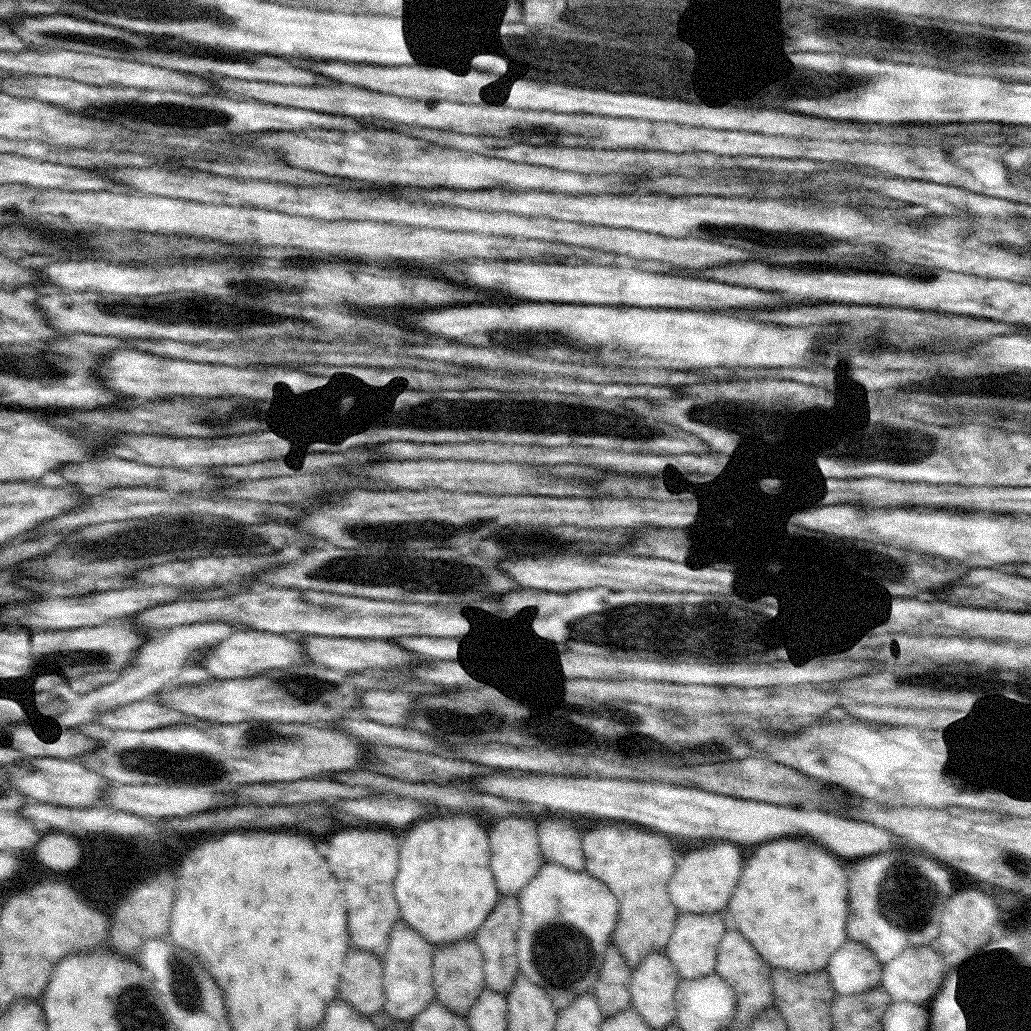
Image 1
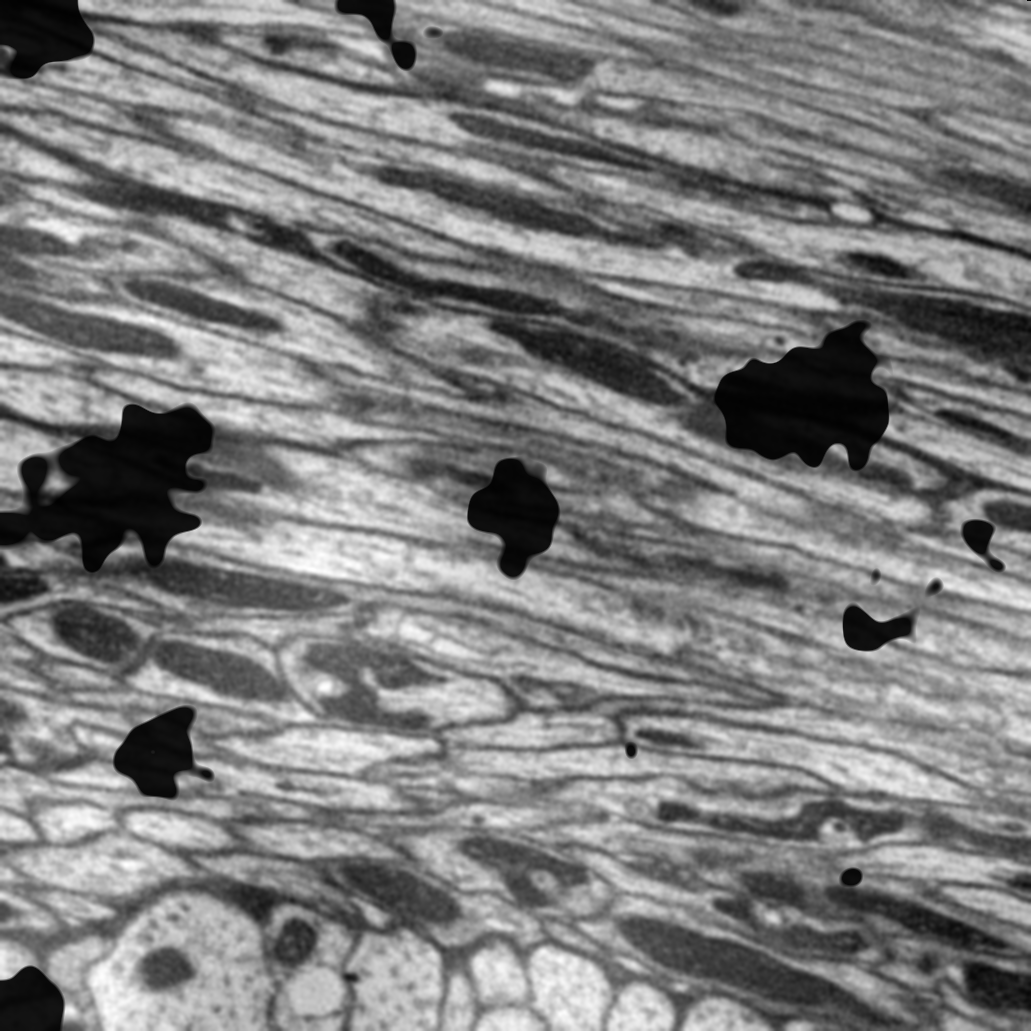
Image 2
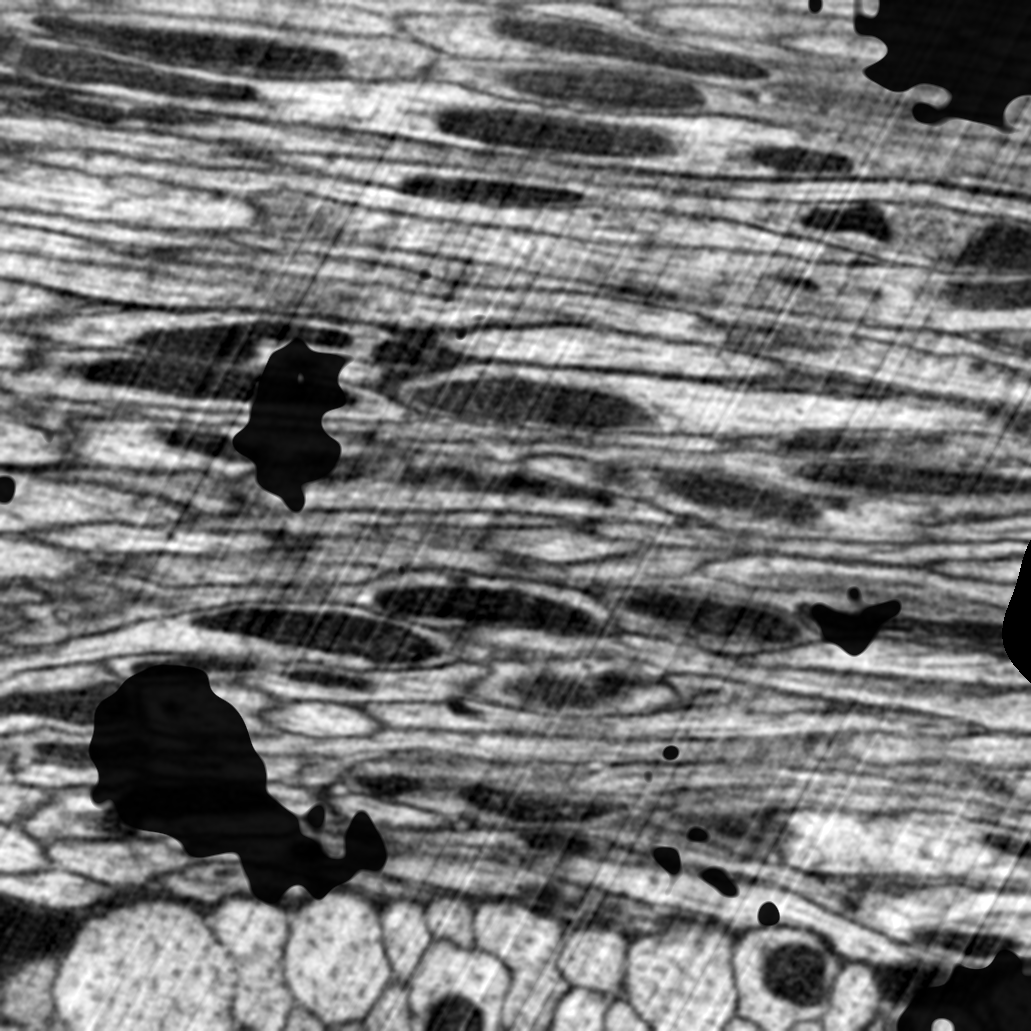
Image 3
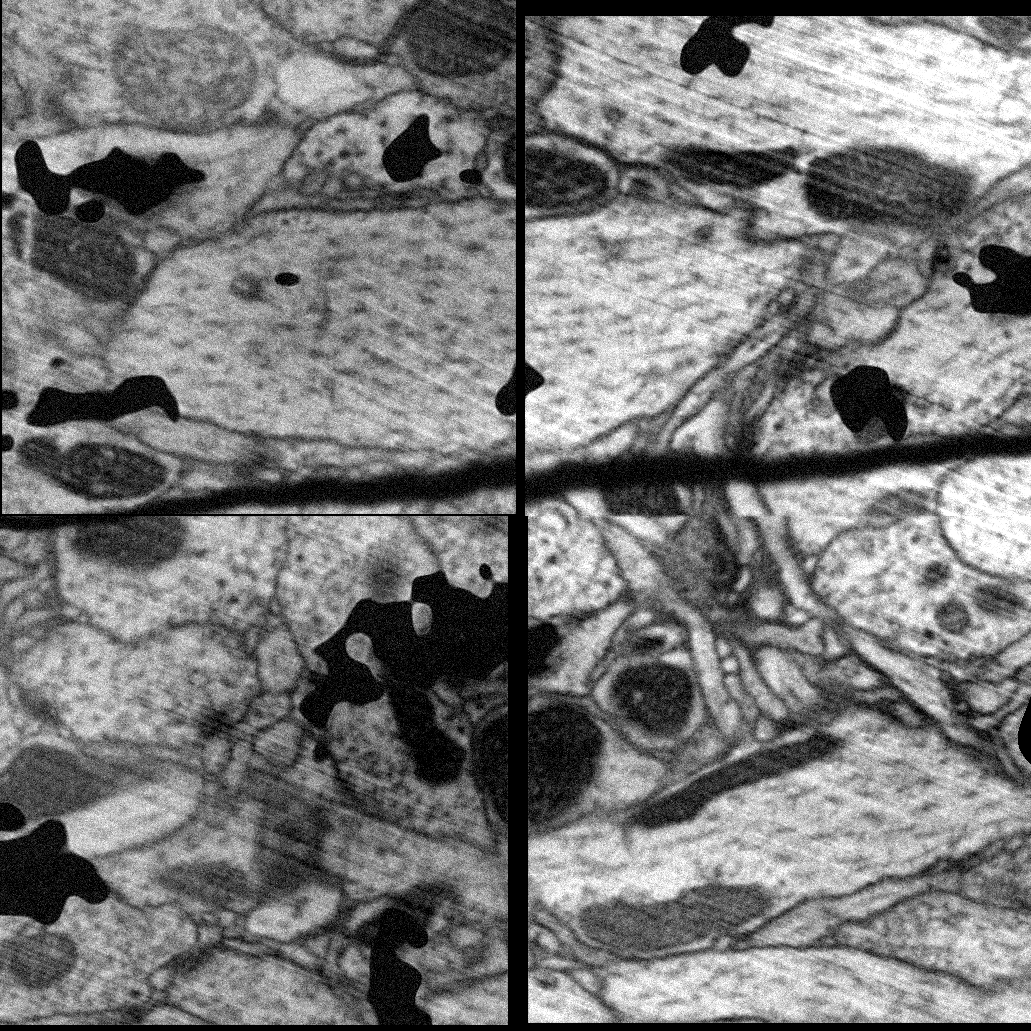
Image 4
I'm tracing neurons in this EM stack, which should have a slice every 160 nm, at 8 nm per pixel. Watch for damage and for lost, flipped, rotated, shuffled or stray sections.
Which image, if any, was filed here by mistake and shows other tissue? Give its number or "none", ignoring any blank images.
4

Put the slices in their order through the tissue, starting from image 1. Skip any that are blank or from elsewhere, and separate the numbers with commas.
1, 3, 2

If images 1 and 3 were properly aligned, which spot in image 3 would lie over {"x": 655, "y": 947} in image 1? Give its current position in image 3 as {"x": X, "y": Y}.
{"x": 549, "y": 1006}

